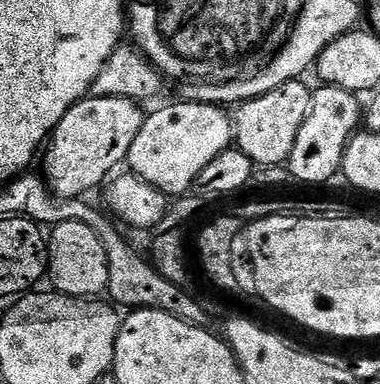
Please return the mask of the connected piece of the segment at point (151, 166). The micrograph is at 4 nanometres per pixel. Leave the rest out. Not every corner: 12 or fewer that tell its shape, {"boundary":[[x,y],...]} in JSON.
{"boundary":[[211,103],[147,114],[129,170],[168,197],[232,147]]}

